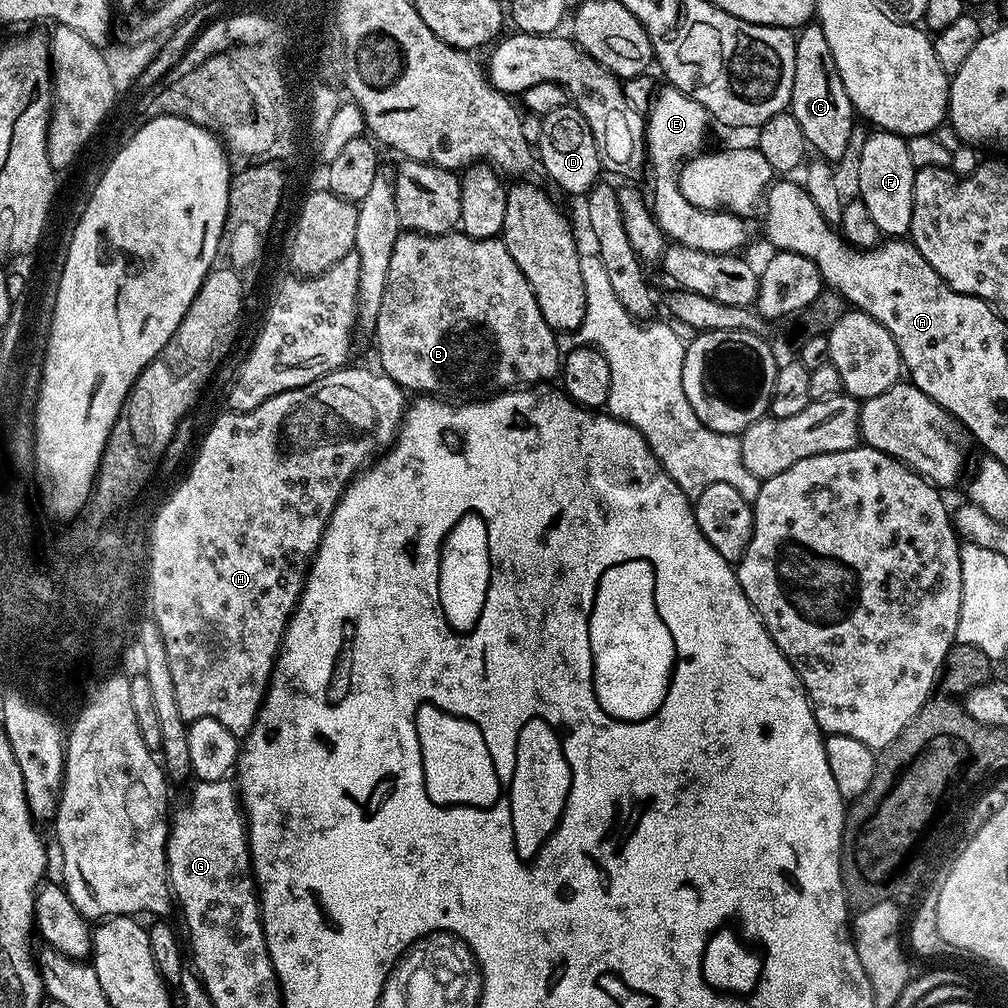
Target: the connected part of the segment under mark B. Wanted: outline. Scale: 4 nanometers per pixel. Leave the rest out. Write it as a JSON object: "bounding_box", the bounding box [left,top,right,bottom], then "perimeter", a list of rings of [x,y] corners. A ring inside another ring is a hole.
{"bounding_box":[374,230,562,402],"perimeter":[[[462,230],[444,232],[440,236],[427,236],[421,232],[401,231],[398,242],[394,242],[394,254],[390,254],[390,274],[386,294],[382,294],[382,310],[378,310],[378,322],[374,333],[376,352],[380,355],[379,367],[383,375],[389,376],[395,384],[412,394],[427,394],[437,398],[451,398],[456,402],[468,402],[473,398],[487,398],[497,392],[506,392],[509,388],[531,386],[551,381],[552,375],[562,368],[562,347],[557,333],[542,318],[542,310],[538,310],[538,302],[534,302],[534,290],[530,290],[530,282],[526,282],[526,274],[518,270],[518,262],[510,258],[510,250],[506,250],[503,239],[483,240],[467,236]]]}

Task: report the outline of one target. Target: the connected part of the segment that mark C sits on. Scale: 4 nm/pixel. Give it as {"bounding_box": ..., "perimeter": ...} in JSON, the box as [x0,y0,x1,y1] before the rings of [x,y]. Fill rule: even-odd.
{"bounding_box":[790,22,854,162],"perimeter":[[[809,22],[799,29],[795,33],[796,37],[796,57],[794,58],[794,90],[792,91],[792,102],[790,105],[790,111],[794,118],[798,118],[798,126],[802,126],[802,134],[807,138],[809,145],[813,149],[817,148],[819,155],[824,160],[829,162],[837,162],[848,152],[848,143],[852,140],[852,120],[854,121],[854,109],[850,98],[846,94],[846,86],[842,86],[842,78],[838,74],[838,66],[834,66],[834,54],[830,54],[830,46],[826,42],[826,34],[822,34],[819,23]]]}

